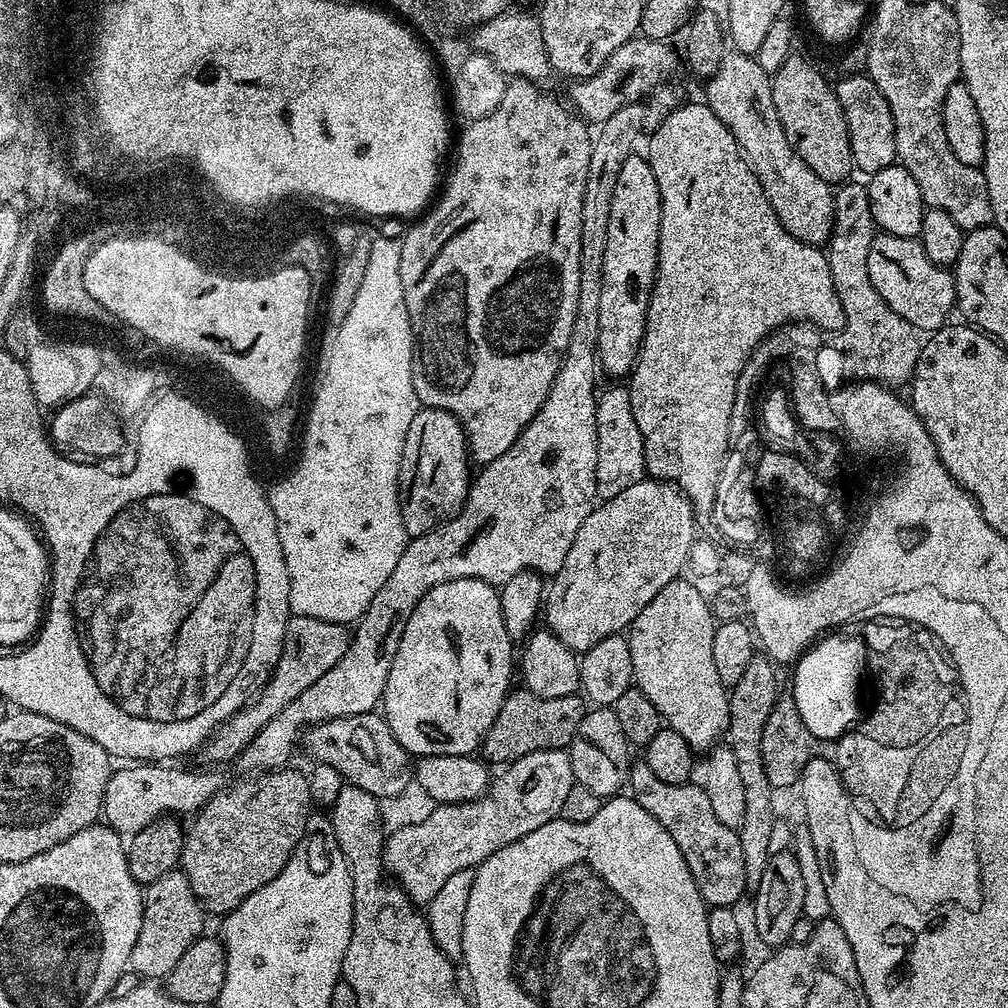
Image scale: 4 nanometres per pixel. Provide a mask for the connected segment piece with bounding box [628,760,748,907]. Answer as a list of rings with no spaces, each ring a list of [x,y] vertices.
[[[643,760],[635,761],[630,766],[628,788],[629,791],[630,788],[632,790],[631,797],[654,817],[677,843],[705,903],[709,907],[736,905],[748,888],[745,882],[741,840],[735,829],[723,826],[715,817],[704,788],[694,782],[664,783]]]

